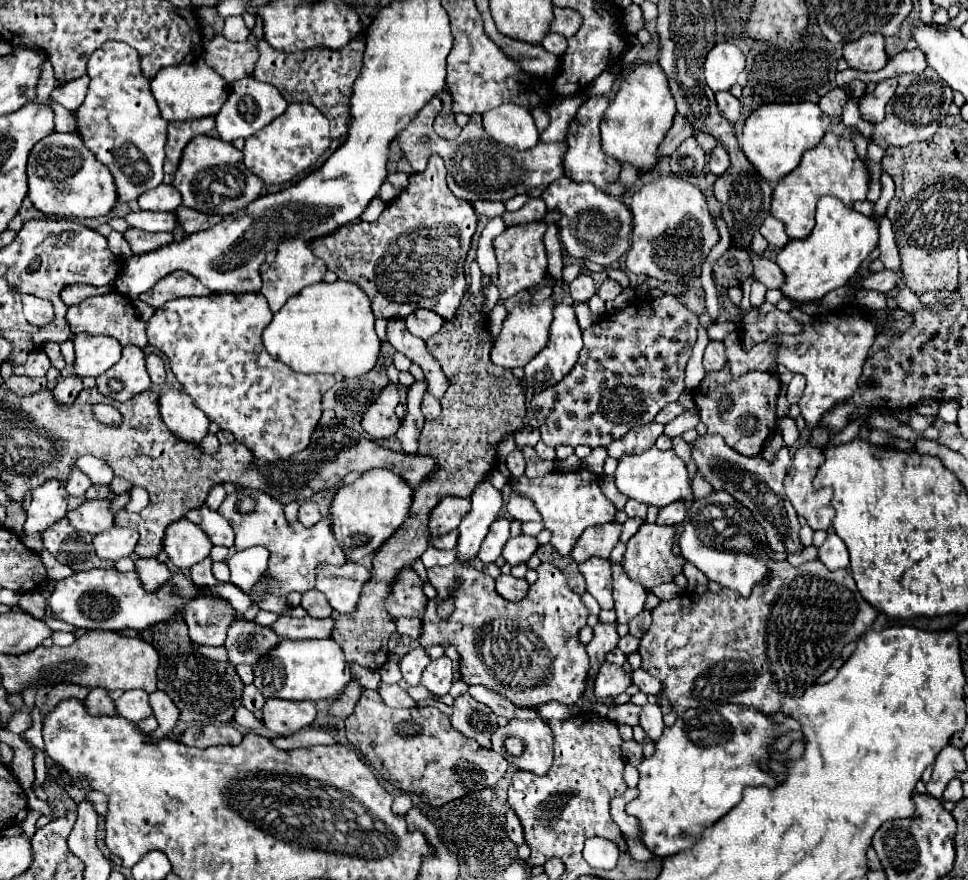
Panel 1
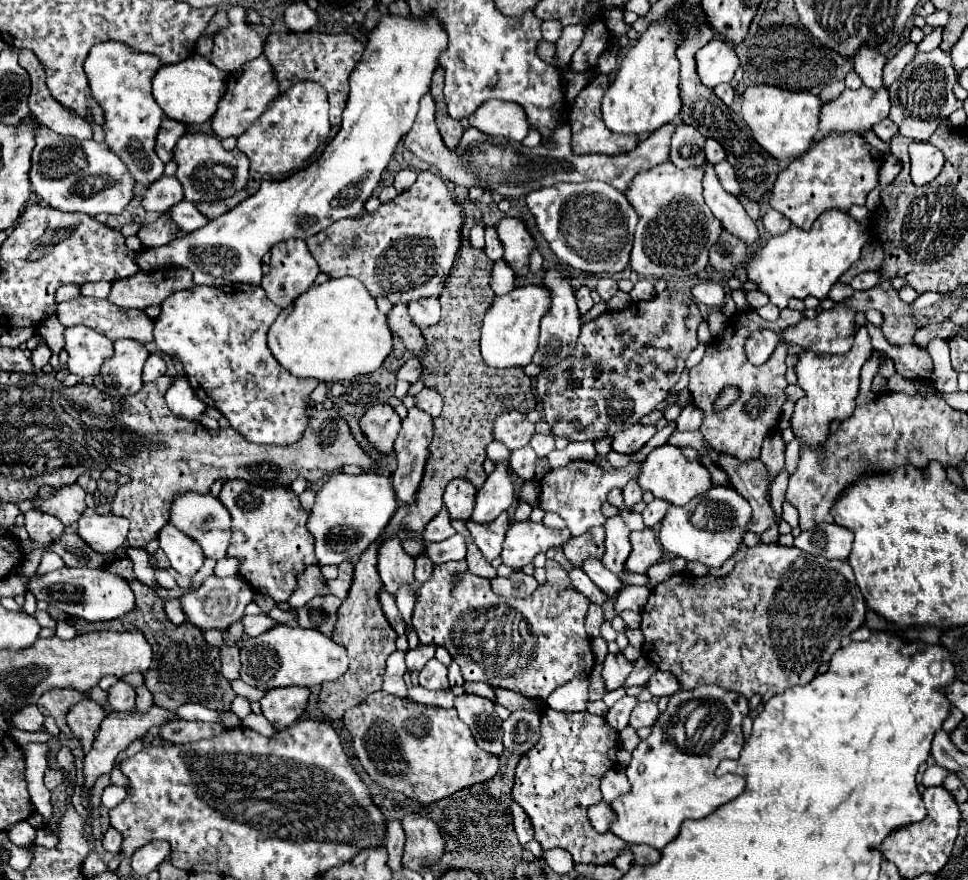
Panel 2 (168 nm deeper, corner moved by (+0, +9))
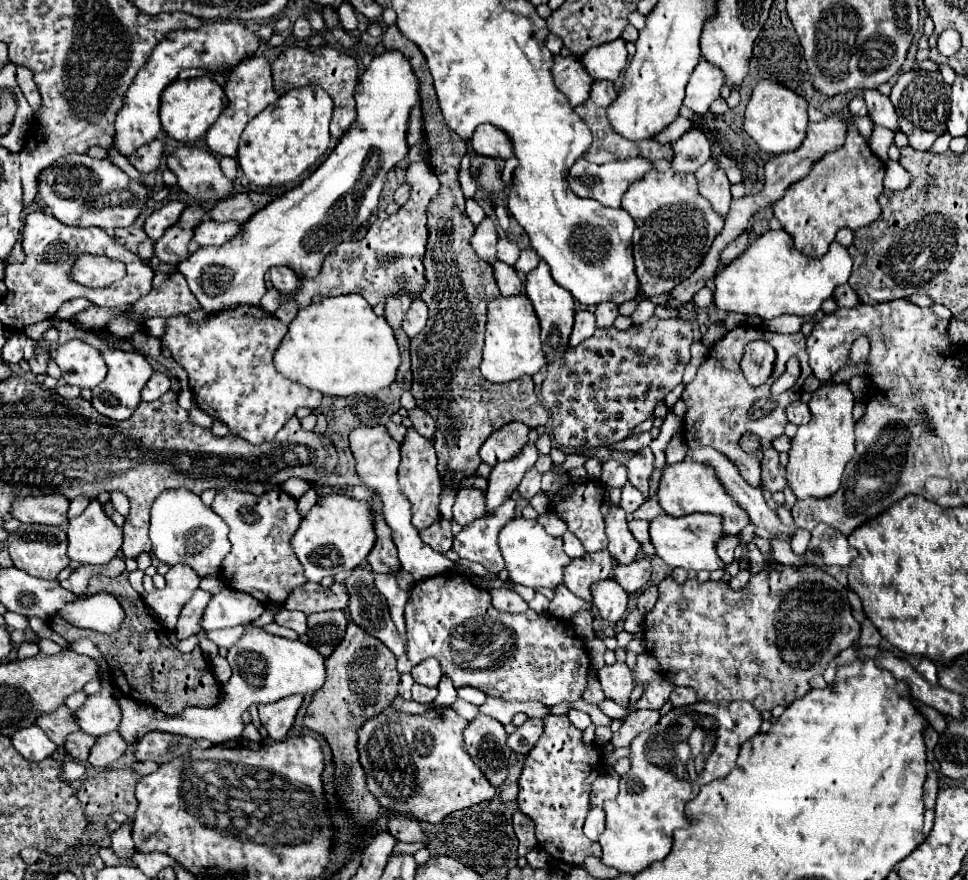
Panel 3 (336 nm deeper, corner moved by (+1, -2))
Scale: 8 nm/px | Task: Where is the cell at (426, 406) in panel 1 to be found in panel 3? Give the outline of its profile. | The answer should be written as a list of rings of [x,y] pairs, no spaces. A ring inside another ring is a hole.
[[[414,408],[414,410],[410,410],[408,412],[408,418],[412,420],[412,426],[422,434],[422,436],[426,436],[426,438],[432,438],[434,436],[434,420],[432,420],[432,416],[426,412],[426,410],[422,410],[422,408]]]

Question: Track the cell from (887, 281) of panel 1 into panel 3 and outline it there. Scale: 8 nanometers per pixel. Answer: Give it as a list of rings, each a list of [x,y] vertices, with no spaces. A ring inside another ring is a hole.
[[[842,284],[840,288],[836,288],[834,296],[836,296],[836,302],[838,302],[840,308],[852,308],[852,306],[858,306],[860,304],[860,298],[850,288],[850,284]]]

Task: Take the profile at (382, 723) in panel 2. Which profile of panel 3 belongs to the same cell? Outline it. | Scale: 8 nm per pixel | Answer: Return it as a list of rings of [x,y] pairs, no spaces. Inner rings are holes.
[[[388,706],[372,720],[366,720],[358,732],[358,752],[368,790],[380,806],[436,824],[454,810],[490,800],[496,788],[488,784],[488,778],[476,768],[464,748],[462,730],[466,724],[468,720],[452,708],[430,708],[416,716]]]

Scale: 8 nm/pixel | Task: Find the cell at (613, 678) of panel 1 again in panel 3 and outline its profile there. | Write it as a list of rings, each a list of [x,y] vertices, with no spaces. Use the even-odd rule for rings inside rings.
[[[616,662],[614,666],[604,666],[598,670],[598,680],[602,684],[602,690],[606,698],[614,700],[616,704],[628,706],[630,692],[634,690],[634,678],[632,672],[624,662]]]

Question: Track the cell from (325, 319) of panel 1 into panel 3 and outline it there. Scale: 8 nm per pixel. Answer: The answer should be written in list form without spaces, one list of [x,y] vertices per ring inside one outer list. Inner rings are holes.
[[[342,294],[334,298],[322,298],[318,304],[302,308],[294,322],[288,326],[284,342],[274,352],[276,370],[310,390],[318,390],[328,396],[360,396],[374,394],[394,382],[396,370],[400,366],[400,352],[394,332],[384,316],[376,316],[372,306],[360,294]]]

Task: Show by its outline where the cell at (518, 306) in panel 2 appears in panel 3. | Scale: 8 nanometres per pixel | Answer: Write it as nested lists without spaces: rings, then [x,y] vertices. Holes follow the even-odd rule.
[[[526,294],[520,296],[498,296],[488,304],[488,322],[486,322],[486,344],[482,350],[482,376],[492,384],[510,382],[522,376],[536,374],[546,366],[546,358],[540,346],[540,326],[538,316],[532,308],[532,302]]]

